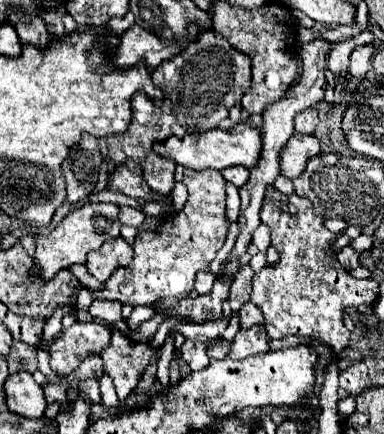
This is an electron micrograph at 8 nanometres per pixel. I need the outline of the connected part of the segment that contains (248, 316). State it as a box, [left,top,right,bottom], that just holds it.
[239,301,265,329]

